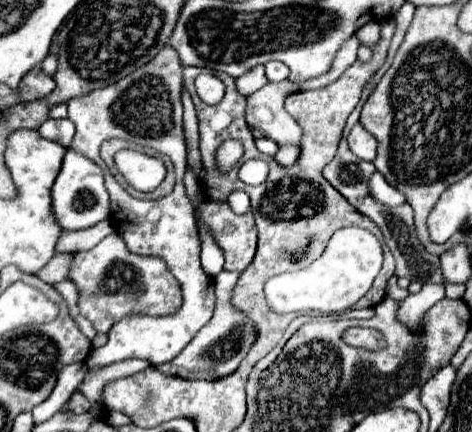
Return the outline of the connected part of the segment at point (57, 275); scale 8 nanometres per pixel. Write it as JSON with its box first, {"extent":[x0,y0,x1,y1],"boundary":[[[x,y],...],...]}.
{"extent":[39,254,71,284],"boundary":[[[55,254],[51,258],[51,262],[47,264],[47,268],[43,268],[43,272],[39,272],[39,278],[49,282],[49,284],[61,282],[63,278],[67,278],[69,264],[71,264],[71,256],[69,254]]]}

